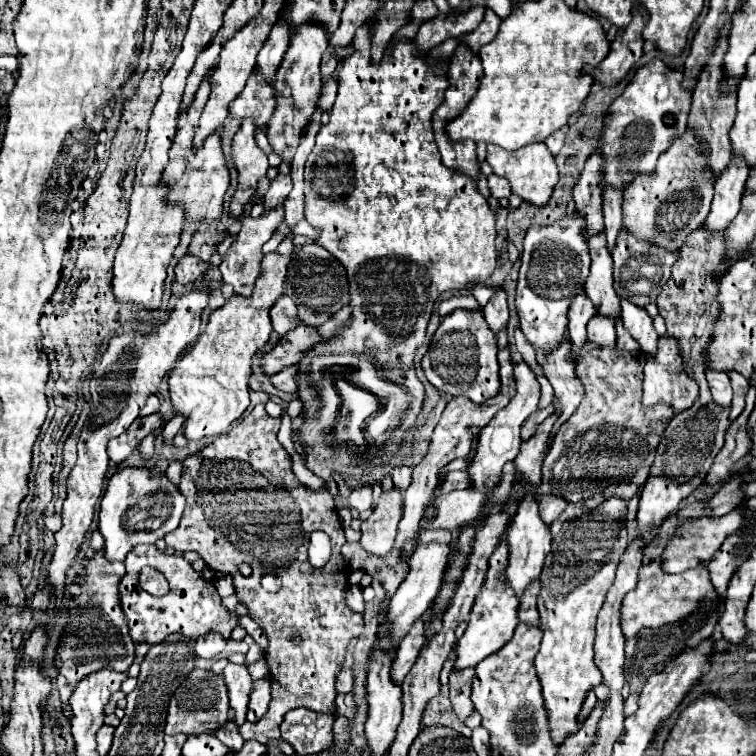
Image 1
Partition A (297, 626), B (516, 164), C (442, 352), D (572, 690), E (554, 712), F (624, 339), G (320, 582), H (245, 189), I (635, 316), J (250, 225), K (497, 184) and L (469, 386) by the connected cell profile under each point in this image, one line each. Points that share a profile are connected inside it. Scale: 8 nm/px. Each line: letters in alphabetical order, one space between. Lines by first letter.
A G
B
C L
D E
F
H
I
J
K

